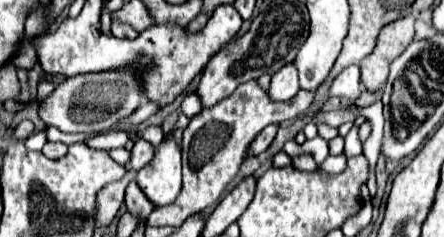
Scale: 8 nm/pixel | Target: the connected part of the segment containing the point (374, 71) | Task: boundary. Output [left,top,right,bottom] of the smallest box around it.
[360,16,414,92]

